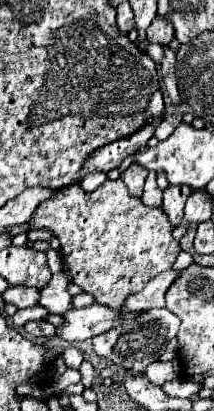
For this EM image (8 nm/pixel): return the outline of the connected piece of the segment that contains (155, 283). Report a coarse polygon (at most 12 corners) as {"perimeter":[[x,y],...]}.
{"perimeter":[[175,269],[153,277],[141,293],[131,295],[123,311],[163,307],[165,291],[179,277]]}

